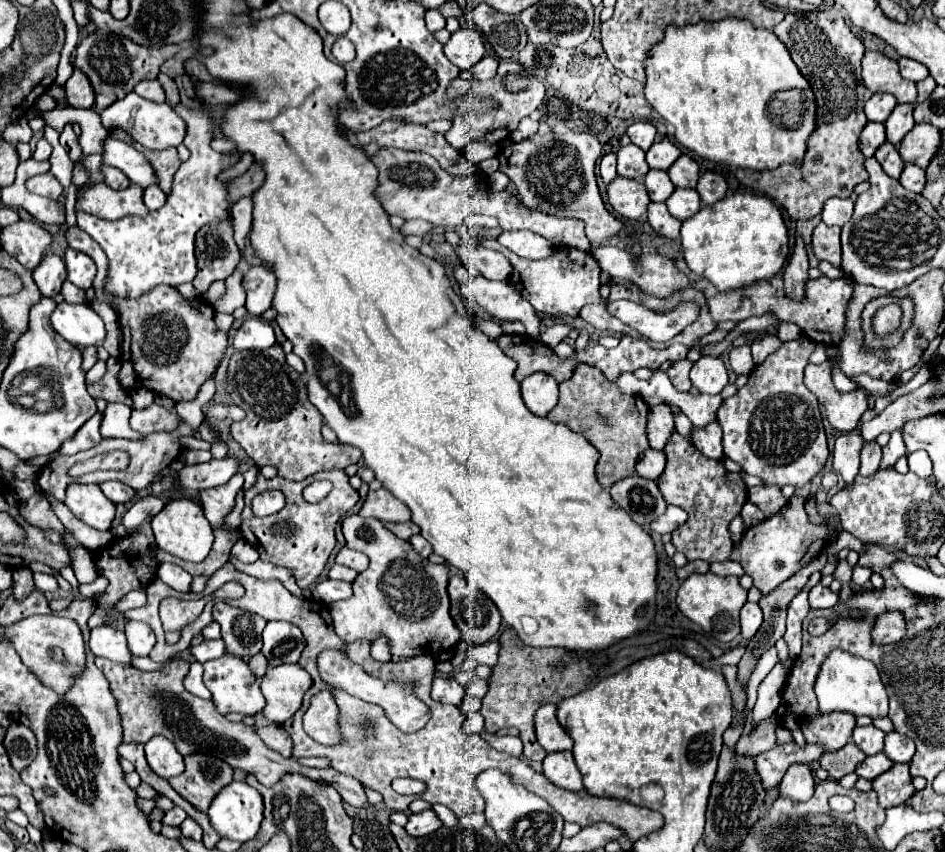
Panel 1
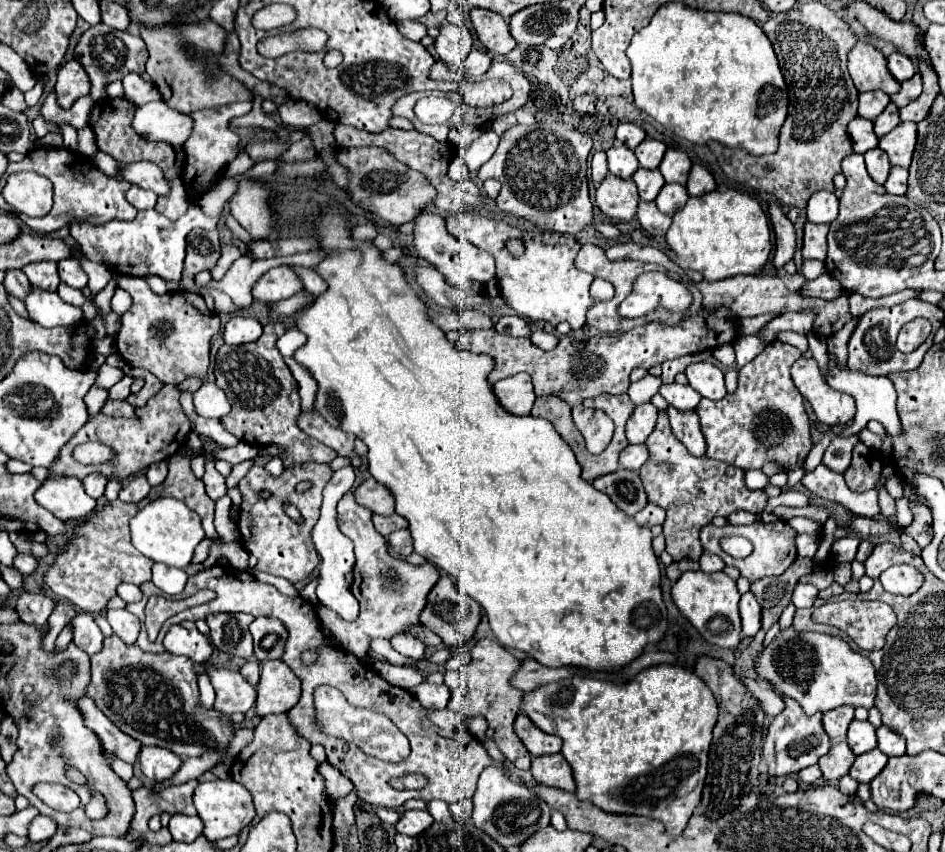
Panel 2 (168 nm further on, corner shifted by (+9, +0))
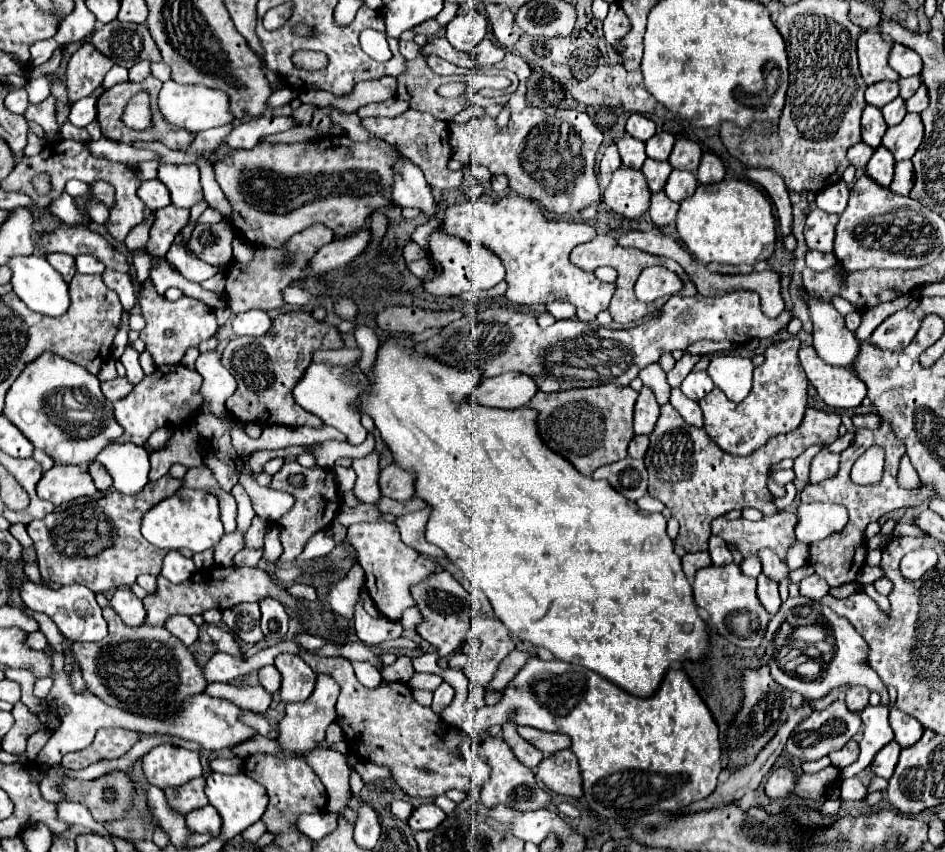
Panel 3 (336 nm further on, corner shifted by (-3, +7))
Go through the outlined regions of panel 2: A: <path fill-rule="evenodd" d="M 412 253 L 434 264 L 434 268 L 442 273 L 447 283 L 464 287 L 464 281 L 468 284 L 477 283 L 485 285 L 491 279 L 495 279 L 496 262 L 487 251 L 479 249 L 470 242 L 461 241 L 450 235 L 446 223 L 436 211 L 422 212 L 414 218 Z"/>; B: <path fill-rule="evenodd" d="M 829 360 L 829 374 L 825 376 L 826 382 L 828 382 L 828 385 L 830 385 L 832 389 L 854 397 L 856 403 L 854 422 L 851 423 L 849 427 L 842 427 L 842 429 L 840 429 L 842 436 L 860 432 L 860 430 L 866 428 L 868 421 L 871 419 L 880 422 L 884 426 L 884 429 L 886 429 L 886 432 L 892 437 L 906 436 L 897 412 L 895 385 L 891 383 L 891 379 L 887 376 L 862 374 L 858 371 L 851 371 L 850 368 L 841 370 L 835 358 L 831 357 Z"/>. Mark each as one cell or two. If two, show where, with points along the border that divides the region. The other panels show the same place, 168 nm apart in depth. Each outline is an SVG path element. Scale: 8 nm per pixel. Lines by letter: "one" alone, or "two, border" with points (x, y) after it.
A: one
B: one

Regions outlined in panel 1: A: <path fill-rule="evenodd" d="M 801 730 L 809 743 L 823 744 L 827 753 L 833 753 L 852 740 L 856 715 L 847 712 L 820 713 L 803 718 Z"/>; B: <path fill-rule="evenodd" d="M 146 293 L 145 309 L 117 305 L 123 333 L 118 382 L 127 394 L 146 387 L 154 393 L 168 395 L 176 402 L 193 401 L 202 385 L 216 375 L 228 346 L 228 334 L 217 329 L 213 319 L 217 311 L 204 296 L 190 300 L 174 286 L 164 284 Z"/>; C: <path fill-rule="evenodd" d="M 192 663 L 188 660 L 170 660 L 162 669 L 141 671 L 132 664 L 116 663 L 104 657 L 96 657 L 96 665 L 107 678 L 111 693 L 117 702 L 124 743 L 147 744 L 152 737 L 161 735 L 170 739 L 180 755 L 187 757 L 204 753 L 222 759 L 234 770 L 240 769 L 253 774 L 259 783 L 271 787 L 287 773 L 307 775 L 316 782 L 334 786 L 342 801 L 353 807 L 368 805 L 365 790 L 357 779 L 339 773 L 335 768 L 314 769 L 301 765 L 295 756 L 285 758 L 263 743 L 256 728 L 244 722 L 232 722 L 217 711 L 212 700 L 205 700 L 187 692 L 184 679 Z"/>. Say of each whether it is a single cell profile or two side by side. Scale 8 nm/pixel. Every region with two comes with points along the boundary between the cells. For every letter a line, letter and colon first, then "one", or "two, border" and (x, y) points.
A: one
B: one
C: one

